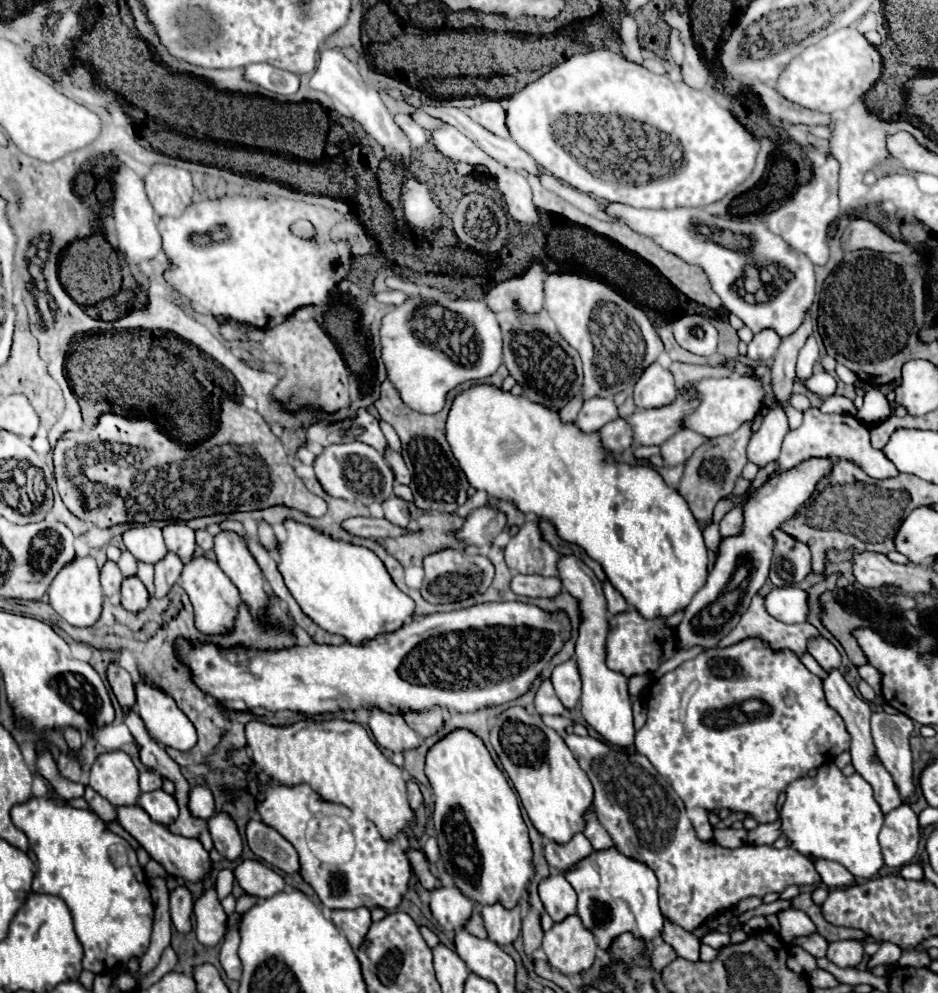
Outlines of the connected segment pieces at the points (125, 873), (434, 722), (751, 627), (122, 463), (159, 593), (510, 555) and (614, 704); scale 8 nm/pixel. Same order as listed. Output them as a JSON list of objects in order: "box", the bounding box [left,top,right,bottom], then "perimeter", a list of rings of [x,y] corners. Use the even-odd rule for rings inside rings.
[{"box":[12,797,154,975],"perimeter":[[[32,797],[30,801],[16,805],[12,809],[14,825],[26,833],[30,849],[36,855],[36,877],[32,883],[34,893],[50,893],[58,895],[70,909],[74,919],[76,935],[84,947],[84,969],[94,975],[112,973],[116,967],[130,959],[140,959],[152,935],[154,921],[154,905],[150,897],[148,879],[144,869],[136,861],[136,851],[130,847],[126,839],[112,833],[96,813],[88,809],[74,809],[68,805],[56,805],[50,797]]]},{"box":[404,709,444,739],"perimeter":[[[432,709],[432,713],[406,713],[404,721],[422,737],[428,739],[430,735],[438,733],[444,725],[442,719],[442,711],[440,709]]]},{"box":[720,595,820,657],"perimeter":[[[756,595],[752,599],[752,605],[748,607],[748,611],[742,615],[740,623],[736,625],[736,629],[732,629],[732,633],[728,637],[724,637],[724,641],[720,641],[720,647],[730,647],[738,641],[754,637],[754,639],[766,641],[774,651],[790,649],[792,653],[802,657],[808,651],[806,649],[808,641],[816,635],[820,635],[820,633],[810,623],[786,625],[786,623],[774,619],[764,607],[764,595]]]},{"box":[54,397,326,529],"perimeter":[[[224,397],[220,429],[208,441],[198,447],[182,447],[164,435],[156,421],[144,417],[122,417],[114,413],[104,413],[96,427],[76,435],[66,433],[54,449],[54,467],[58,493],[72,515],[92,523],[100,529],[108,529],[122,523],[148,523],[148,521],[190,521],[196,517],[218,515],[218,513],[238,513],[268,509],[274,505],[286,505],[298,509],[310,517],[322,517],[326,513],[324,499],[310,493],[302,479],[294,473],[282,443],[274,437],[266,421],[256,413],[246,409],[240,401]],[[84,443],[102,443],[102,447],[88,447],[82,451]]]},{"box":[154,553,184,599],"perimeter":[[[168,553],[168,557],[164,557],[164,561],[160,561],[160,565],[156,565],[156,579],[154,579],[154,583],[156,583],[154,597],[156,599],[166,597],[170,593],[174,583],[178,583],[178,579],[180,579],[182,567],[184,565],[180,565],[180,559],[172,557],[172,553]]]},{"box":[504,517,558,577],"perimeter":[[[532,517],[528,523],[524,523],[514,535],[504,551],[506,565],[512,573],[524,573],[524,575],[544,575],[554,577],[556,575],[556,557],[558,551],[552,549],[548,541],[544,541],[544,535],[540,531],[540,517]]]},{"box":[558,555,634,749],"perimeter":[[[562,555],[558,559],[558,579],[562,587],[580,601],[580,611],[584,615],[584,621],[580,625],[580,637],[576,641],[576,661],[582,675],[582,715],[586,723],[594,731],[598,731],[608,743],[622,749],[632,749],[634,719],[628,693],[628,679],[620,677],[620,673],[612,673],[612,669],[604,665],[604,637],[608,633],[608,617],[602,583],[592,573],[592,569],[584,565],[584,561],[576,555]]]}]

